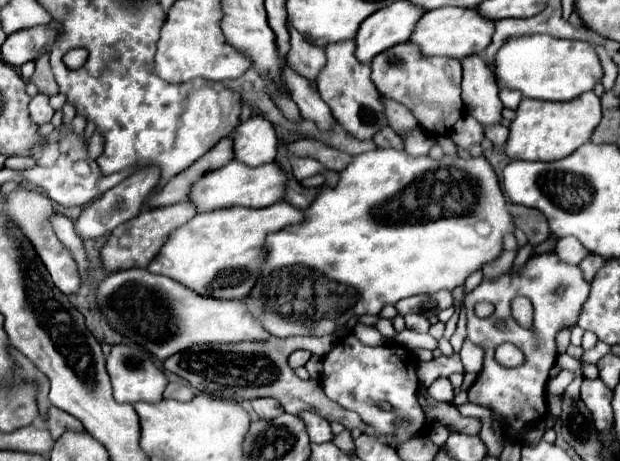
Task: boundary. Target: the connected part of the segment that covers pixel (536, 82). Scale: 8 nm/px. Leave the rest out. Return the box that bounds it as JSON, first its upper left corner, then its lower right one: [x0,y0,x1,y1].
[494,35,602,101]

